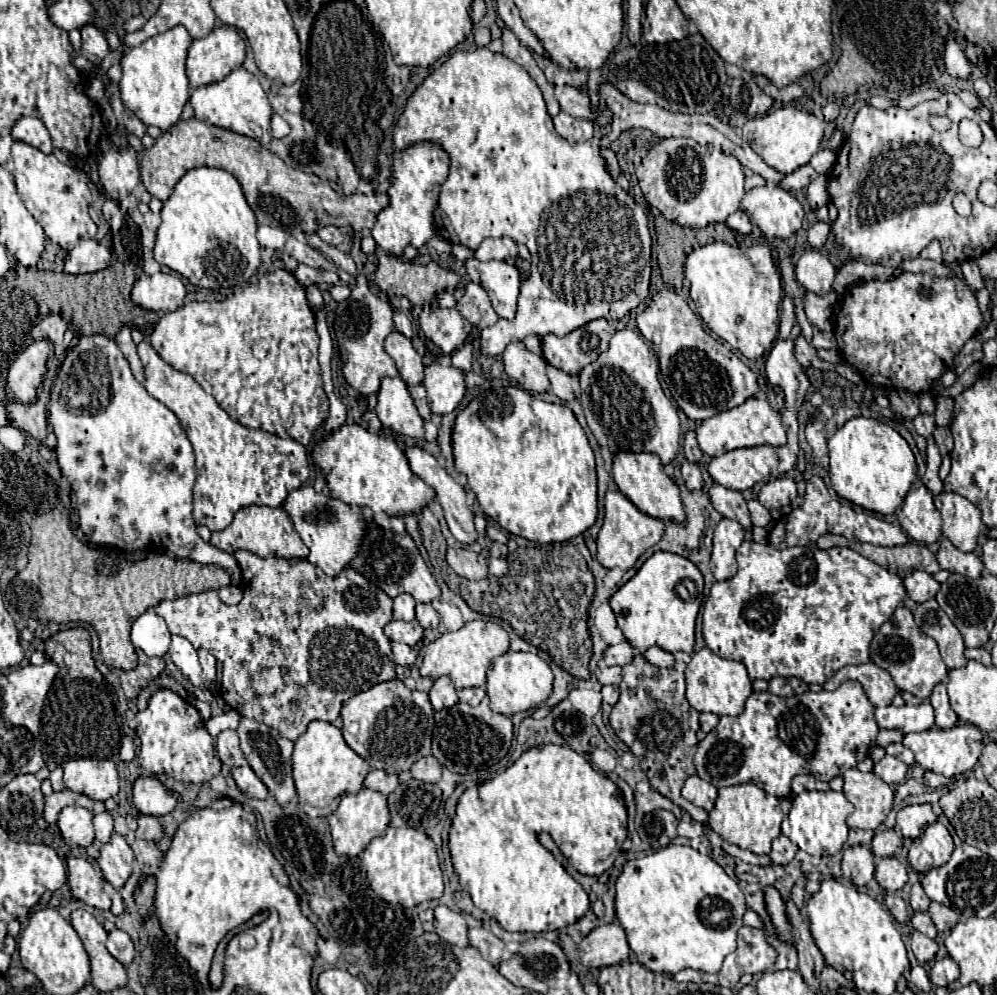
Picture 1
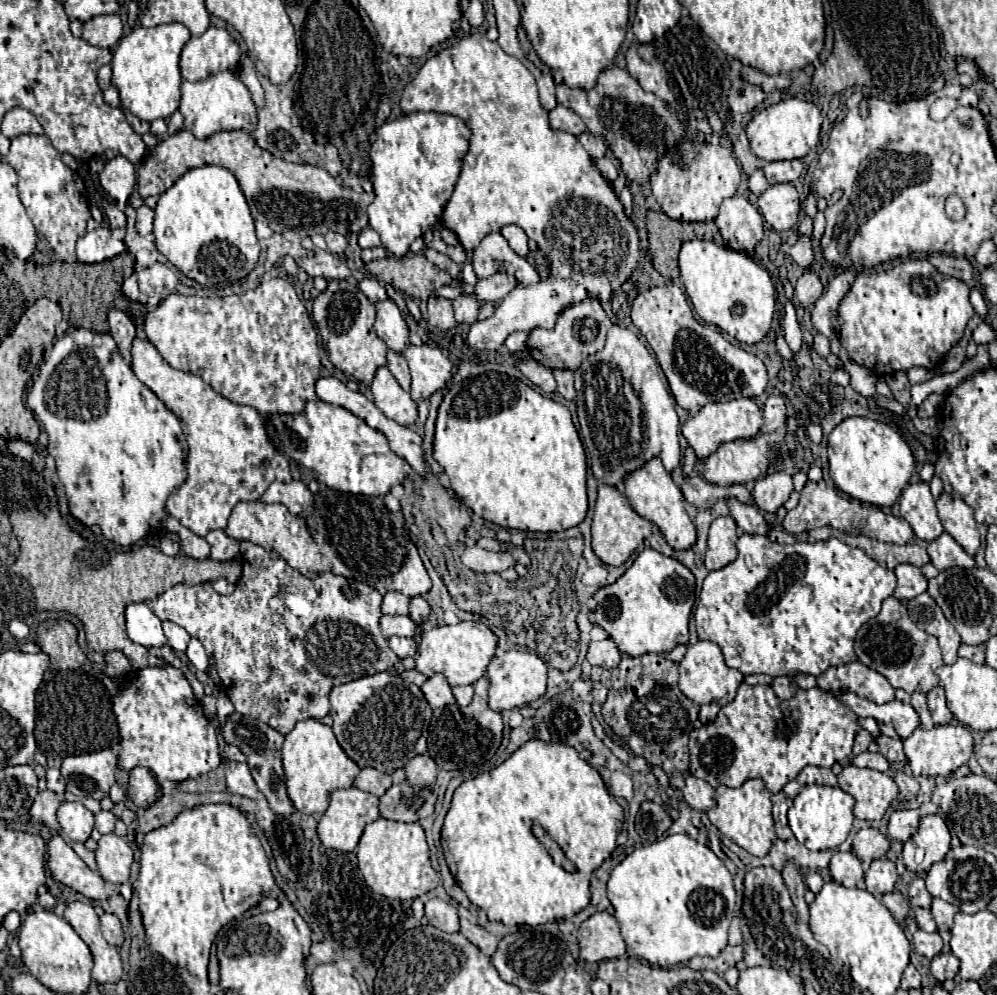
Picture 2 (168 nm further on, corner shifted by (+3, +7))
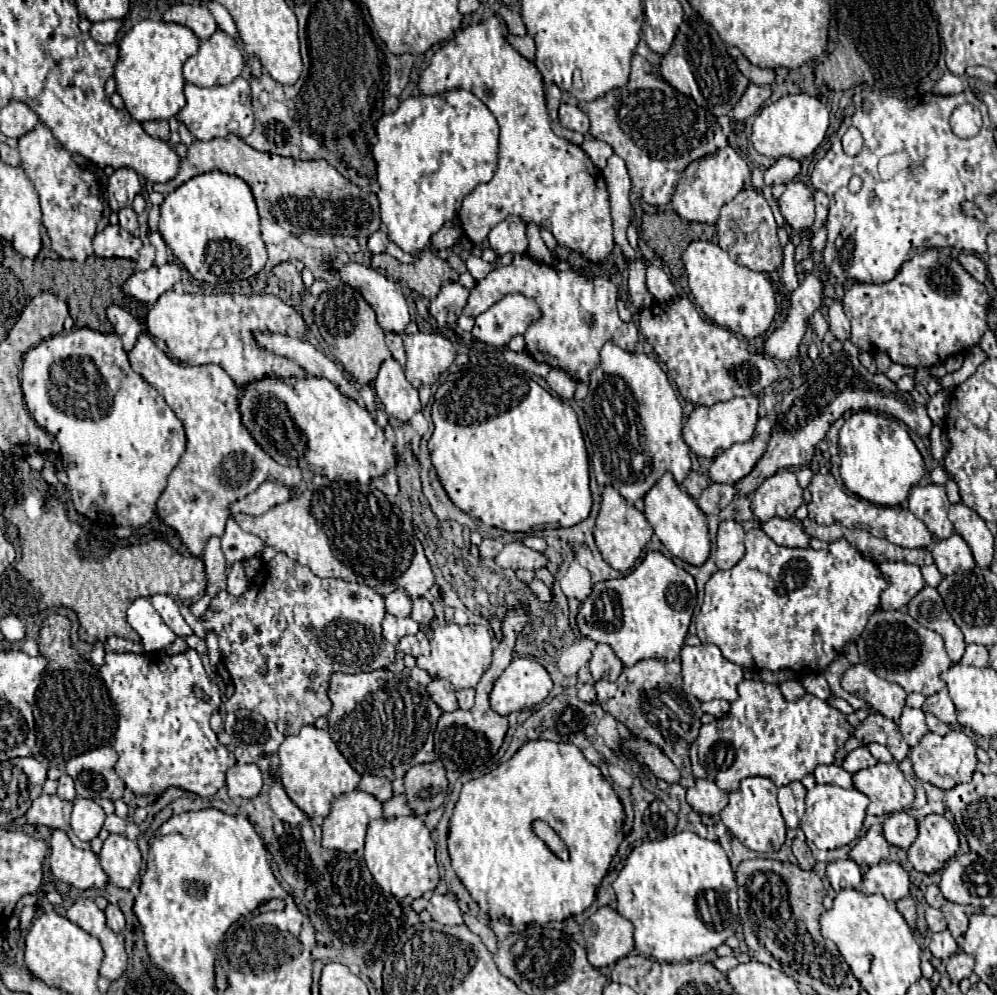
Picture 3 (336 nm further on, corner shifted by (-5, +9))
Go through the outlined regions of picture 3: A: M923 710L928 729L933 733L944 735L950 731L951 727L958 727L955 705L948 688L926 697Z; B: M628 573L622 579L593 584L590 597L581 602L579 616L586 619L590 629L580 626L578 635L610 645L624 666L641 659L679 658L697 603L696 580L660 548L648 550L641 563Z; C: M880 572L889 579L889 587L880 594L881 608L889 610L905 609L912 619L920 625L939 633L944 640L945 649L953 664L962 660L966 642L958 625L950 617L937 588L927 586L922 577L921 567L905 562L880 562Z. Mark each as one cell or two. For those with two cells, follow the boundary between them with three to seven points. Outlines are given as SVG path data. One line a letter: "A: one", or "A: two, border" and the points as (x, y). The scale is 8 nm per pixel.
A: two, border (923, 707), (937, 716), (951, 726)
B: one
C: two, border (926, 586), (907, 603), (905, 609)

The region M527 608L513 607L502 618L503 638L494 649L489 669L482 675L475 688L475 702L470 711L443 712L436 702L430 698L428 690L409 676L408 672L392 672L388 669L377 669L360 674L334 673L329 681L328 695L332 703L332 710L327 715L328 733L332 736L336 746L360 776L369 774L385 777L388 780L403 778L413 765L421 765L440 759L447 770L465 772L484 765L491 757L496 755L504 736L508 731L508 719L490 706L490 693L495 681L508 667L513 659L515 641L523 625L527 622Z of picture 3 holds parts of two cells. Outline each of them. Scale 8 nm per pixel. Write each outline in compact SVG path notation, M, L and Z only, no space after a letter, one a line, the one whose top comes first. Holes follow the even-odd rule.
M513 607L502 618L503 638L494 649L489 669L482 675L478 685L476 685L475 702L470 711L462 711L460 708L458 715L455 710L443 712L439 718L434 732L434 753L435 758L440 759L447 770L460 772L473 770L480 765L484 765L500 749L508 731L509 723L506 716L496 713L490 706L490 693L492 693L495 681L513 659L512 652L515 650L515 641L523 625L527 622L527 616L526 607Z
M385 668L354 675L334 673L327 691L332 703L327 715L328 733L360 776L369 774L392 781L403 778L413 765L435 761L434 732L443 711L430 698L426 687L414 681L408 672L393 673Z

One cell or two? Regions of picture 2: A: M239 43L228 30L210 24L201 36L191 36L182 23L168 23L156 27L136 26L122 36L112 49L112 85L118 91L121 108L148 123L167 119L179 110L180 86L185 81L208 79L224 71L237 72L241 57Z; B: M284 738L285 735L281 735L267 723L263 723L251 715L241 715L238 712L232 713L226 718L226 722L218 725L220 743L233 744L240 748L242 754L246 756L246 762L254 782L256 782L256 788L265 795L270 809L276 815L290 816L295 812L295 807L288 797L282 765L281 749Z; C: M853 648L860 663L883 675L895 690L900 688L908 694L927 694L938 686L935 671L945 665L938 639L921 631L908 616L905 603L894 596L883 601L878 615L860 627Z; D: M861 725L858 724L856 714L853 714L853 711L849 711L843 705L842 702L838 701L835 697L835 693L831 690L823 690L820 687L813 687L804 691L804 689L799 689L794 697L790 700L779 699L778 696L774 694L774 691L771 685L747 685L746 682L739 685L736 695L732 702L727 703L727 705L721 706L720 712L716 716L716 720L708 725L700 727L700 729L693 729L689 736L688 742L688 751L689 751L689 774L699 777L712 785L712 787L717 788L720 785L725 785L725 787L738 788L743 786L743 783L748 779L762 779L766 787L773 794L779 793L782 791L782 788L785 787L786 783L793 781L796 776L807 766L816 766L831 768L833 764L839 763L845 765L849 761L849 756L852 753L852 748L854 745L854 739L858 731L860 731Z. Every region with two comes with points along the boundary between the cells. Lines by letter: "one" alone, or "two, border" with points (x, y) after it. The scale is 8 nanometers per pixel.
A: two, border (191, 36), (183, 45), (179, 55), (178, 63), (182, 80)
B: one
C: one
D: one

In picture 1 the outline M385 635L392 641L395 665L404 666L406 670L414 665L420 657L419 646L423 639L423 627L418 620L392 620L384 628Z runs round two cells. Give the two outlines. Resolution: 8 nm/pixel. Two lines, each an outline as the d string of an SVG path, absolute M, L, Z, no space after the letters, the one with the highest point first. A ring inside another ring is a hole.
M392 620L384 628L385 635L392 642L404 642L408 646L419 648L423 639L423 627L418 620Z
M392 642L392 652L395 665L404 666L406 670L420 657L419 648L408 646L404 642Z

